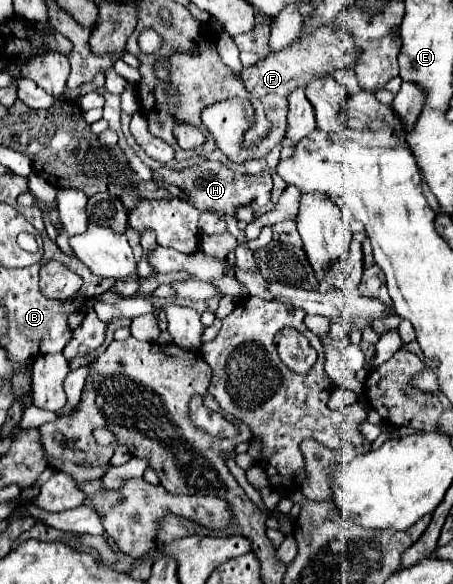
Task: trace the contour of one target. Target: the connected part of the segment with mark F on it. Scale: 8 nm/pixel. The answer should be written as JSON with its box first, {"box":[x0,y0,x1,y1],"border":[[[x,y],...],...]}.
{"box":[237,27,357,153],"border":[[[321,27],[309,39],[291,43],[279,53],[269,53],[267,57],[259,59],[255,65],[243,67],[243,71],[237,73],[237,79],[247,89],[251,89],[251,95],[261,99],[267,109],[267,117],[273,125],[271,135],[267,137],[267,153],[275,145],[279,145],[285,137],[287,109],[289,109],[287,95],[297,87],[305,87],[305,83],[309,83],[309,79],[315,79],[317,75],[333,73],[335,67],[343,67],[345,63],[347,67],[351,67],[353,59],[357,59],[357,55],[353,55],[353,39],[349,39],[349,35],[337,35],[337,31],[333,31],[331,27]]]}

